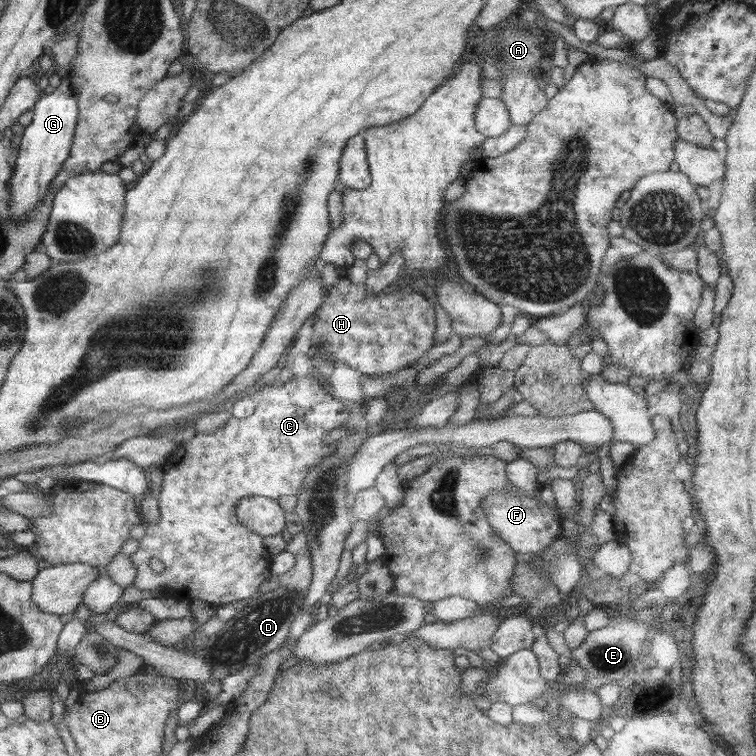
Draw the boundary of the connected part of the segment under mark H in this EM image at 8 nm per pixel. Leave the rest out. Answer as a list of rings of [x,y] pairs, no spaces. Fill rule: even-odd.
[[[344,268],[343,273],[338,277],[338,281],[336,281],[335,286],[329,291],[327,294],[327,298],[325,298],[324,303],[322,303],[313,314],[314,316],[314,326],[312,332],[316,332],[316,334],[320,334],[320,348],[326,348],[330,354],[334,354],[336,356],[336,360],[342,360],[344,364],[348,364],[348,366],[354,366],[354,370],[358,370],[358,372],[362,372],[362,374],[370,374],[370,376],[380,376],[380,374],[395,374],[397,371],[402,369],[403,367],[414,366],[412,364],[416,363],[419,358],[422,358],[424,354],[430,347],[433,347],[435,342],[435,330],[437,327],[435,313],[434,313],[434,304],[425,298],[420,292],[416,292],[416,288],[414,285],[410,283],[394,283],[387,288],[384,288],[379,294],[369,294],[367,292],[367,287],[365,283],[352,283],[350,279],[348,279],[348,268]]]

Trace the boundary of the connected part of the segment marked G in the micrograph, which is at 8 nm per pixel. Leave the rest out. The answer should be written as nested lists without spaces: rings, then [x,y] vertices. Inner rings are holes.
[[[68,77],[51,94],[42,93],[33,108],[33,119],[25,127],[15,163],[15,172],[9,181],[11,188],[10,211],[14,227],[23,224],[29,214],[49,190],[49,185],[68,158],[78,120],[78,99]]]

